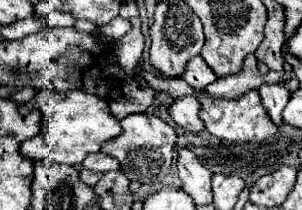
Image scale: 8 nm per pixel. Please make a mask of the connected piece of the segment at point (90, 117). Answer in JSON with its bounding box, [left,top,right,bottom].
[20,89,122,165]

